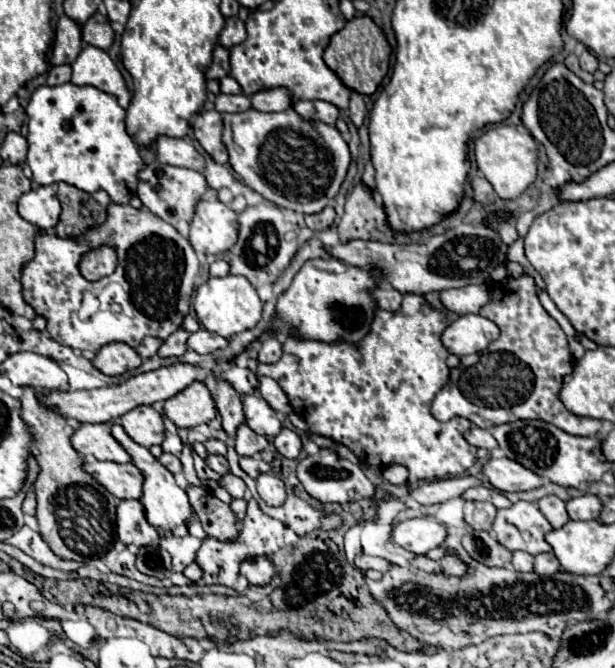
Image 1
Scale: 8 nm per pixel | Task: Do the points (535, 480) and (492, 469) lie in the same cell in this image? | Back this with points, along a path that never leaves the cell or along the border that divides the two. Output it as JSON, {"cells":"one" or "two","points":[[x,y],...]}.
{"cells":"one","points":[[491,472]]}

